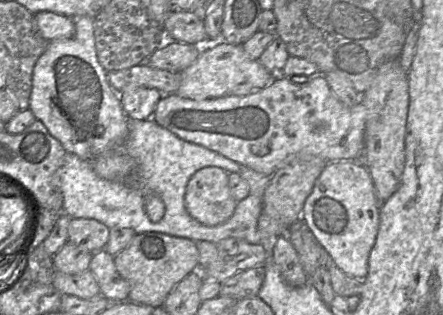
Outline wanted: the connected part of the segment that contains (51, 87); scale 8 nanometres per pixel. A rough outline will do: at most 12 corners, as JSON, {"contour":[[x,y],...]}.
{"contour":[[94,16],[49,42],[29,109],[67,153],[131,183],[129,119]]}

